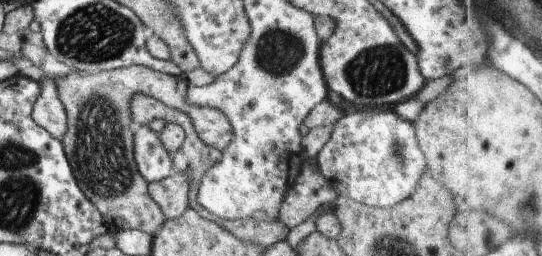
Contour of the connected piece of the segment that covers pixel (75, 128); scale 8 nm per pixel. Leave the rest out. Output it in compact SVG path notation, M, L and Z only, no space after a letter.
M131 65L96 73L73 71L73 73L65 76L63 80L54 80L53 82L59 102L62 104L66 114L67 126L60 143L62 144L65 158L70 163L71 174L73 174L79 190L81 190L81 194L93 204L101 215L102 222L111 230L137 229L152 237L161 228L163 222L166 221L157 204L149 196L148 183L140 176L134 162L134 125L131 122L131 118L129 118L129 112L127 112L129 110L127 102L130 102L133 94L149 95L175 110L190 114L193 128L198 138L206 145L212 146L217 150L223 150L225 146L229 146L229 142L233 138L231 124L221 112L215 110L215 108L207 108L207 106L195 106L192 108L193 104L185 102L185 90L187 90L188 86L185 84L184 78L169 76L169 74L158 70L151 70L149 67Z

